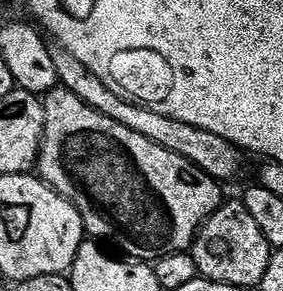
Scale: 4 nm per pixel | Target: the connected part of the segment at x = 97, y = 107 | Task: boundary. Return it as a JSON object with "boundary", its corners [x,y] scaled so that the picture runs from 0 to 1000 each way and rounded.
{"boundary":[[[240,168],[216,175],[216,182],[201,175],[187,186],[194,251],[205,282],[216,292],[223,285],[258,320],[261,337],[293,344],[300,357],[322,364],[353,395],[442,426],[449,436],[473,443],[481,457],[498,457],[519,478],[562,491],[583,512],[625,512],[640,505],[640,495],[668,498],[664,536],[728,598],[763,601],[770,612],[823,608],[848,588],[852,553],[837,543],[841,515],[809,488],[781,471],[763,471],[756,457],[721,457],[714,443],[689,443],[678,430],[643,430],[636,416],[608,416],[601,402],[544,388],[509,364],[445,340],[403,302],[350,275],[300,223],[279,216]]]}

